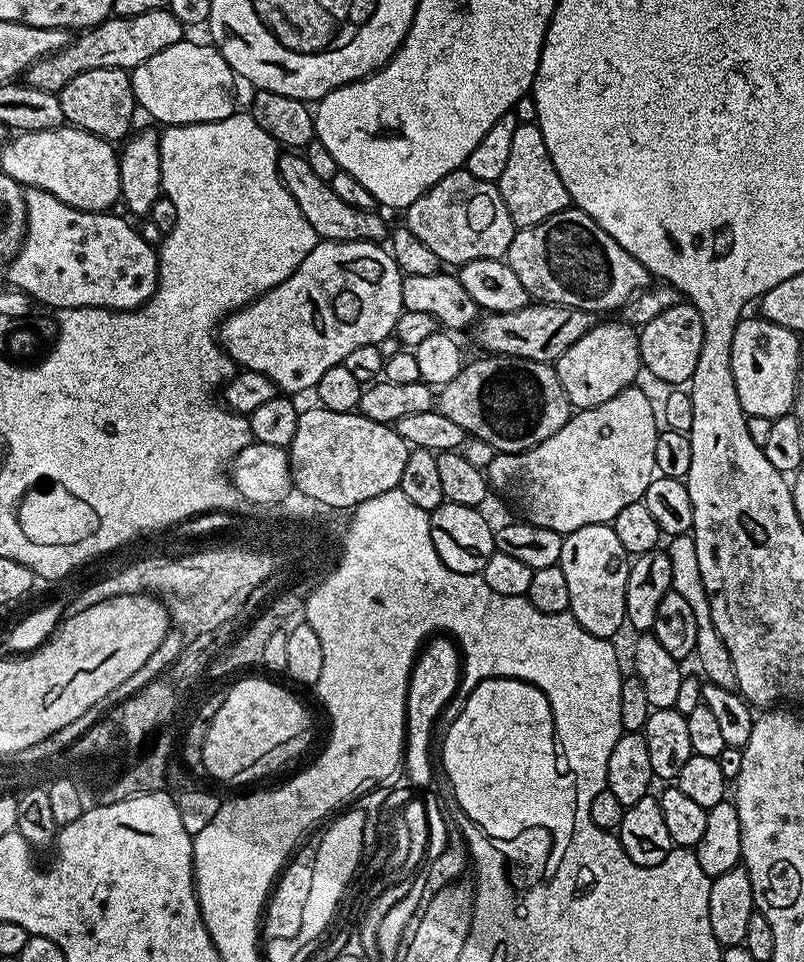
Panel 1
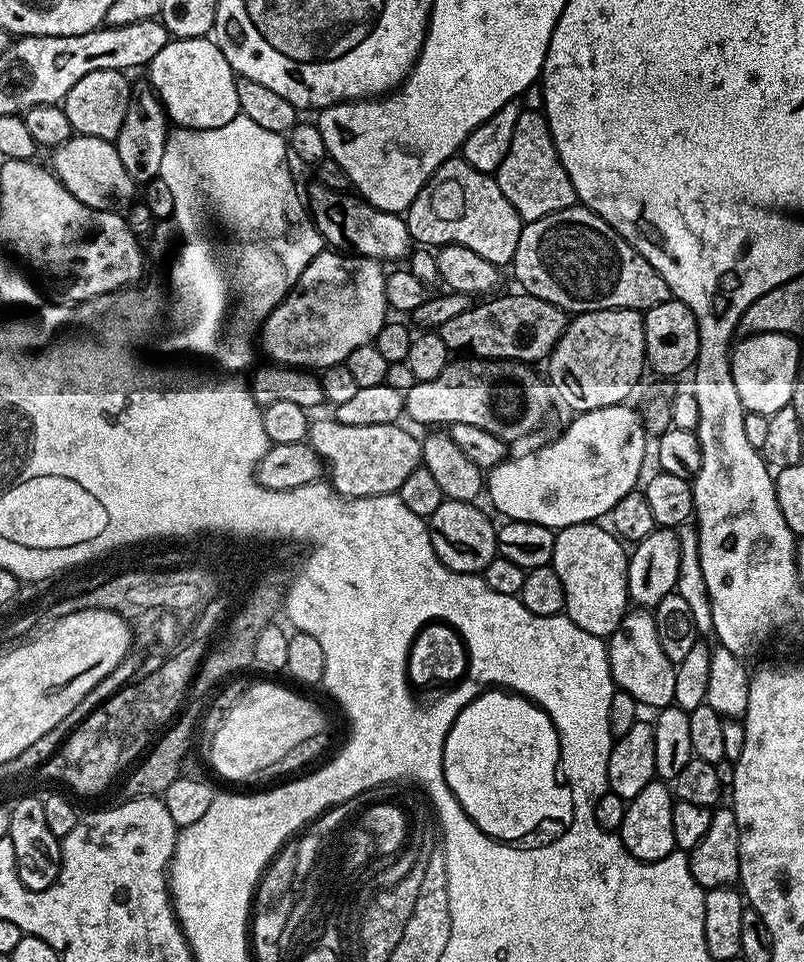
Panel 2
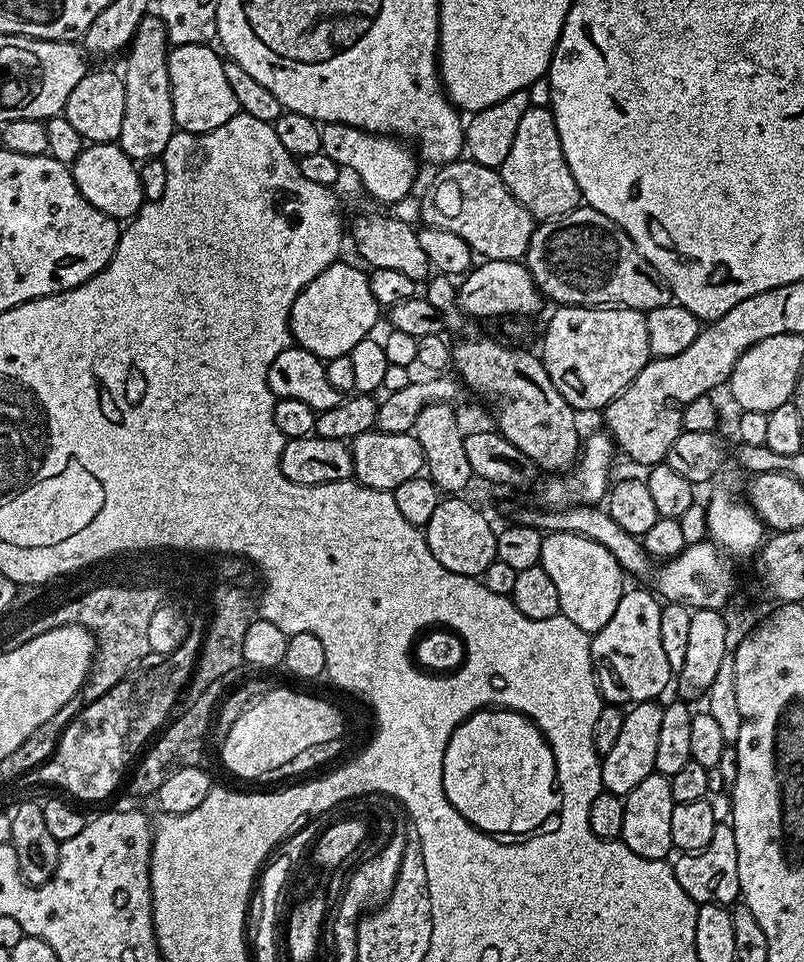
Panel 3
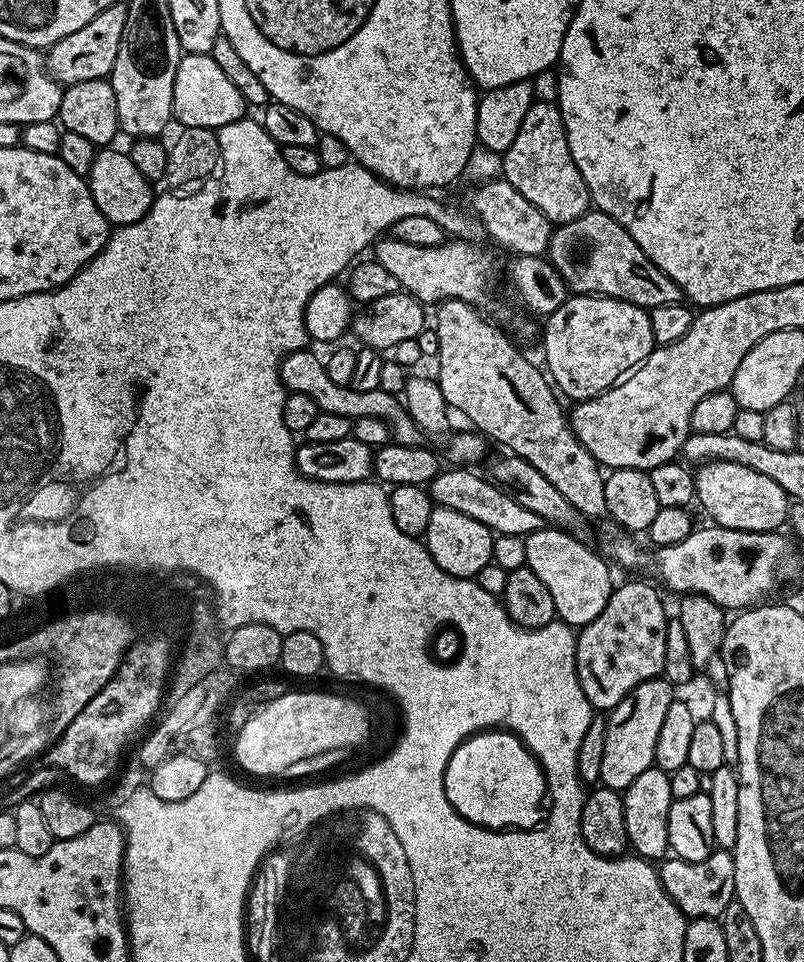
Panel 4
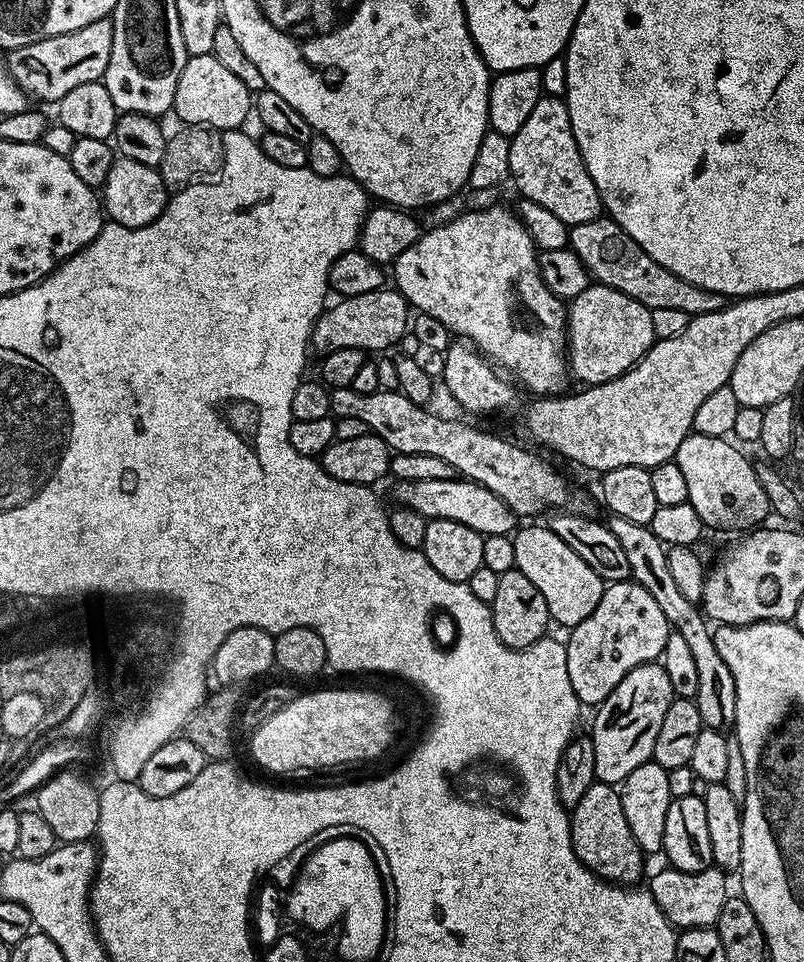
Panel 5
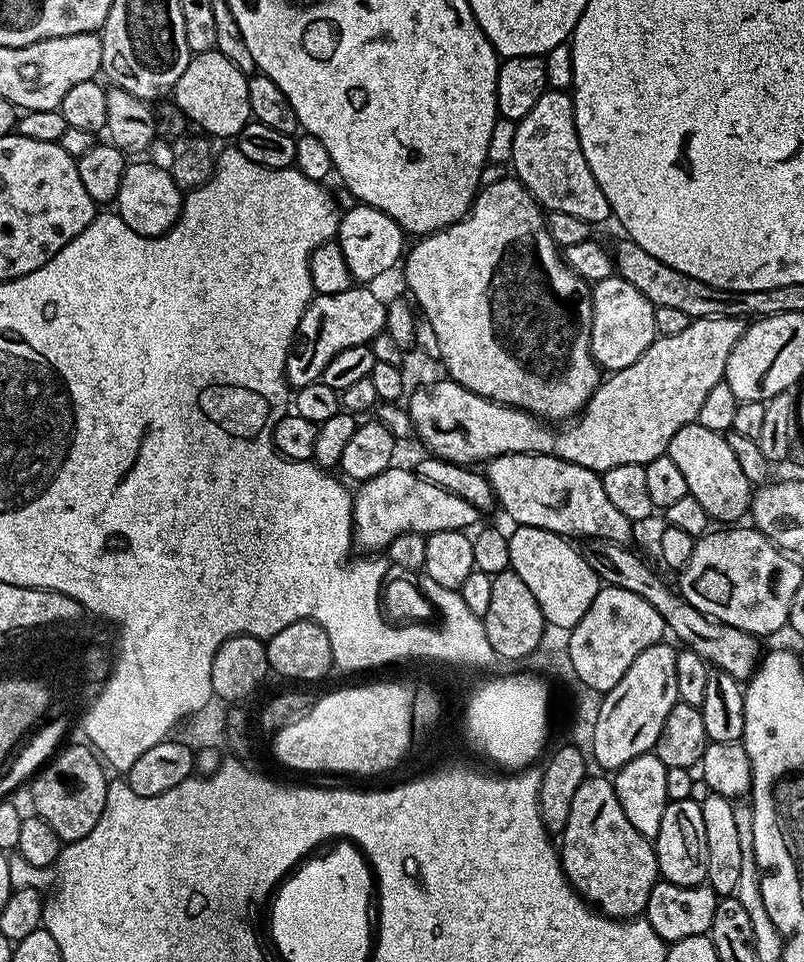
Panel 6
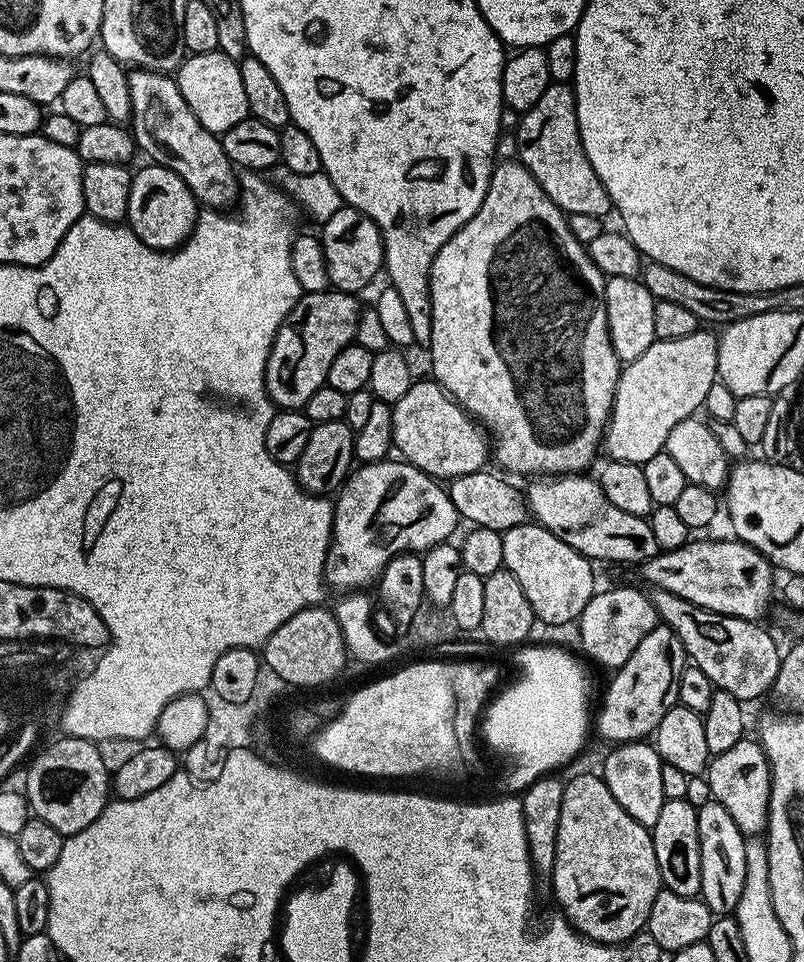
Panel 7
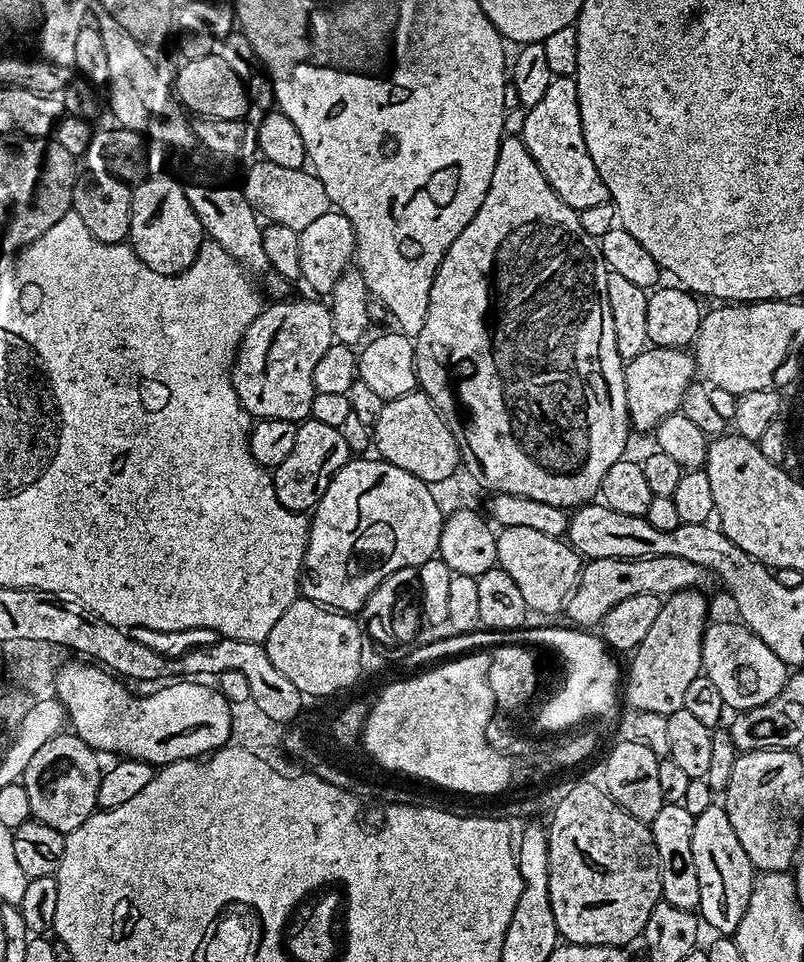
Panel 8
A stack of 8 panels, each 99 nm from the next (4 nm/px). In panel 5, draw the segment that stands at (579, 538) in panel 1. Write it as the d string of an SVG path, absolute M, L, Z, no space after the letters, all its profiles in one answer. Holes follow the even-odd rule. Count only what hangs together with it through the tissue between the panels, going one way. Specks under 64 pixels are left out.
M548 527L522 528L512 536L515 568L526 574L526 578L534 582L534 587L540 591L542 598L546 598L549 617L555 623L557 620L558 623L565 624L565 629L571 630L578 622L582 622L582 618L590 618L590 610L594 610L594 606L598 606L602 598L605 581L600 580L598 574L594 574L594 570L590 570L590 566L586 566L586 562L582 562L582 558L578 558L578 554L574 554L574 550L570 550L570 546L566 546L566 542L562 542L562 538L558 538L558 534L554 534Z

